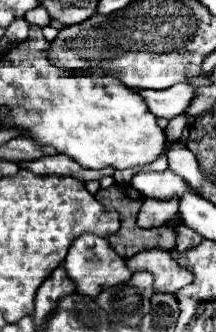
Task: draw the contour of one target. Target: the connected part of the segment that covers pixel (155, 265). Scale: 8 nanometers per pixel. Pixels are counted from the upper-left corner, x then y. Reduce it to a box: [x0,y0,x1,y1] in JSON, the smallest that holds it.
[127,250,193,294]

